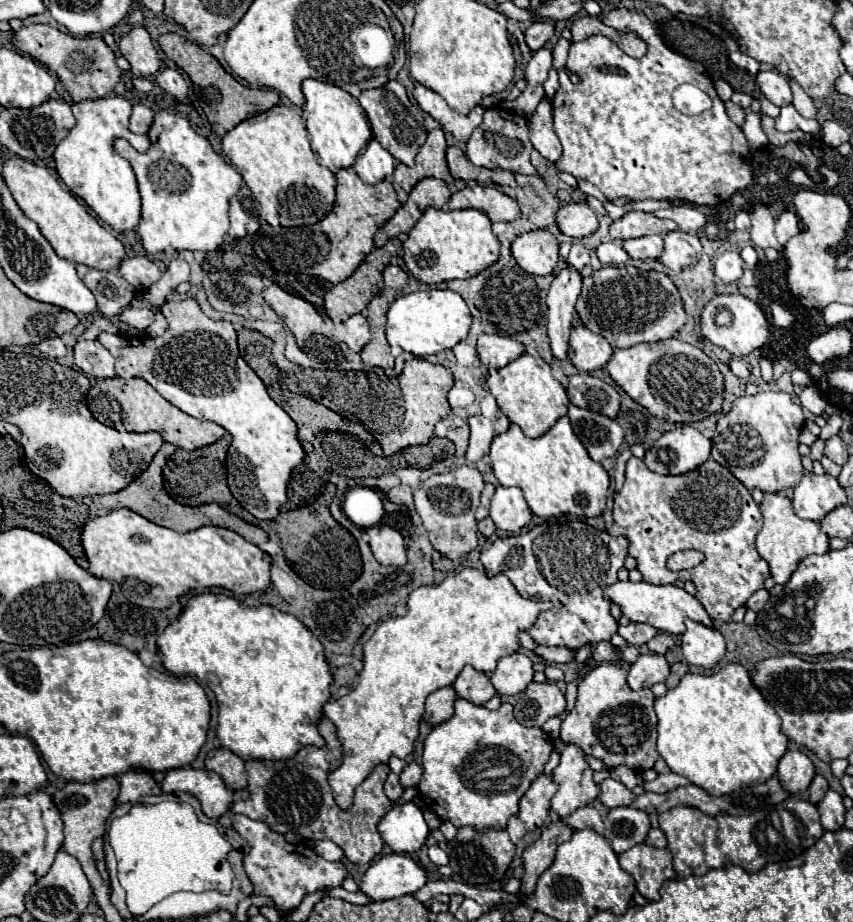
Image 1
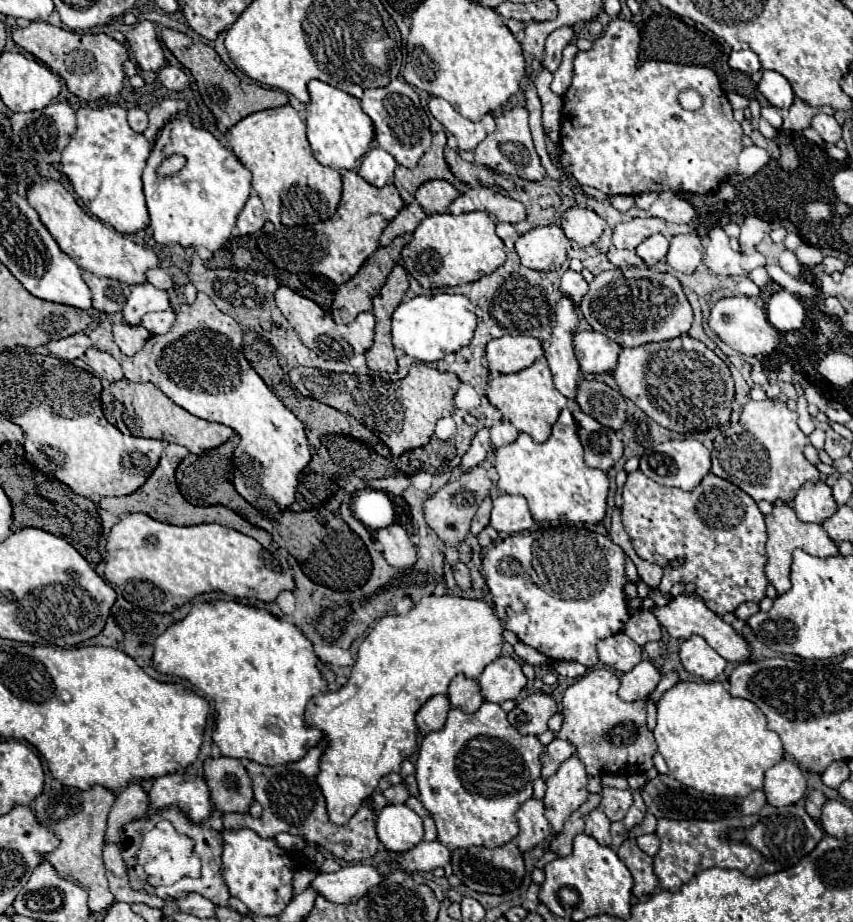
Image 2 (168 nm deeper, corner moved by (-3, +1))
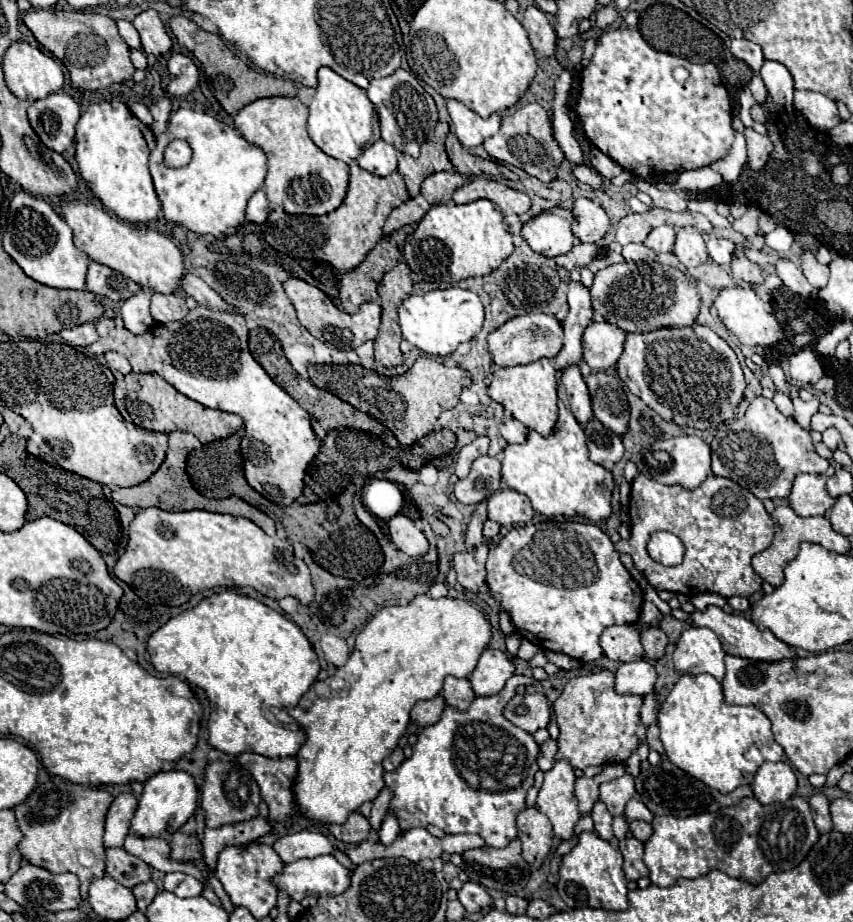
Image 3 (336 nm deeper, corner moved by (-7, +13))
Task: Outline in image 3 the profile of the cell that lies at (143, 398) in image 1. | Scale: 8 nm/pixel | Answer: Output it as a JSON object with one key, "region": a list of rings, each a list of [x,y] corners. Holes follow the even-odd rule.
{"region":[[[128,373],[118,377],[114,383],[114,403],[120,413],[124,405],[124,413],[132,419],[132,423],[136,423],[142,429],[162,431],[162,433],[188,431],[194,433],[204,445],[216,439],[226,439],[236,431],[240,431],[244,425],[240,415],[204,407],[198,401],[192,401],[186,395],[178,393],[168,381],[164,381],[156,373]]]}

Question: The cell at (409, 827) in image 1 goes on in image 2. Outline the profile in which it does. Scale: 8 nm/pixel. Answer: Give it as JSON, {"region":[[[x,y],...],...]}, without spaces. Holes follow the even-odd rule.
{"region":[[[388,805],[376,819],[376,833],[388,851],[408,851],[424,839],[422,819],[408,805]]]}

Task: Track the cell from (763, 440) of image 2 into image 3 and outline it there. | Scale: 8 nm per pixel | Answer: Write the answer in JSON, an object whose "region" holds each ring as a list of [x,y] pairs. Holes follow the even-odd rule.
{"region":[[[756,397],[746,415],[734,425],[718,429],[712,447],[712,473],[732,479],[740,487],[748,489],[760,501],[786,499],[790,485],[798,473],[826,473],[828,461],[822,459],[810,441],[810,433],[804,431],[794,419],[784,417],[774,401]]]}

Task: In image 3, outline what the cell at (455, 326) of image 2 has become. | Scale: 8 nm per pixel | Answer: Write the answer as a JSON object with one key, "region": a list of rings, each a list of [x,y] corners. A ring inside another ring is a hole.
{"region":[[[460,287],[428,291],[424,295],[410,295],[398,309],[402,337],[420,351],[436,357],[450,355],[464,341],[470,341],[484,321],[484,307],[476,293]]]}

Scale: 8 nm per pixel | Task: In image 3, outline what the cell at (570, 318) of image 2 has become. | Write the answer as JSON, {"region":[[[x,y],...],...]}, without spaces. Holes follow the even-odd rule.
{"region":[[[572,365],[564,371],[562,383],[564,383],[566,393],[570,397],[570,409],[572,409],[572,415],[576,417],[576,421],[580,425],[586,425],[588,421],[592,421],[594,413],[590,407],[590,395],[588,395],[588,387],[580,375],[578,365]]]}

